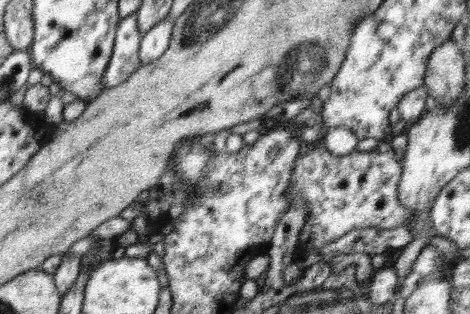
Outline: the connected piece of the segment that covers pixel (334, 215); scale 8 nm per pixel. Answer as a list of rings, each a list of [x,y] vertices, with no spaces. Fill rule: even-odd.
[[[323,139],[304,149],[295,161],[285,191],[289,205],[295,196],[299,198],[299,194],[303,194],[303,202],[307,206],[296,252],[303,255],[321,250],[356,228],[389,230],[407,224],[411,211],[397,199],[401,174],[401,158],[395,154],[388,140],[370,151],[354,150],[344,156],[335,156],[327,151]]]

